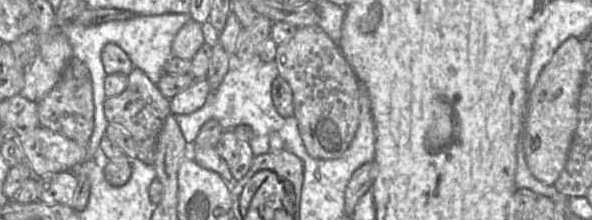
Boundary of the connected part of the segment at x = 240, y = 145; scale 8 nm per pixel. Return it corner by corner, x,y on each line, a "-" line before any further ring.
224,130
215,149
227,163
236,181
247,174
254,158
249,142
238,138
233,130

